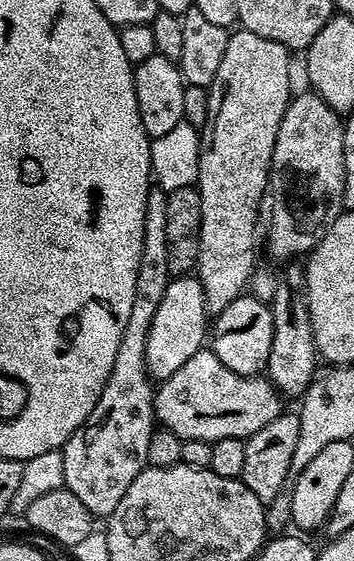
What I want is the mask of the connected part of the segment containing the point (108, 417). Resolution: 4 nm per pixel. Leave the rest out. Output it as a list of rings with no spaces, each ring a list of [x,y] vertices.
[[[152,188],[147,194],[145,204],[145,232],[143,247],[137,264],[137,288],[133,292],[133,308],[129,312],[129,320],[125,320],[125,332],[121,332],[121,344],[117,348],[117,360],[113,360],[113,368],[109,370],[109,380],[105,380],[105,388],[101,392],[101,400],[97,400],[97,408],[89,412],[85,424],[69,436],[62,448],[65,460],[65,476],[63,485],[96,519],[105,520],[121,504],[121,496],[125,496],[129,484],[137,480],[140,472],[147,469],[147,453],[152,432],[157,429],[155,420],[155,392],[153,379],[147,373],[145,364],[145,340],[149,340],[149,324],[153,324],[153,316],[161,304],[161,296],[165,296],[165,288],[169,288],[172,280],[169,268],[169,244],[165,236],[165,208],[168,193],[160,188]]]

